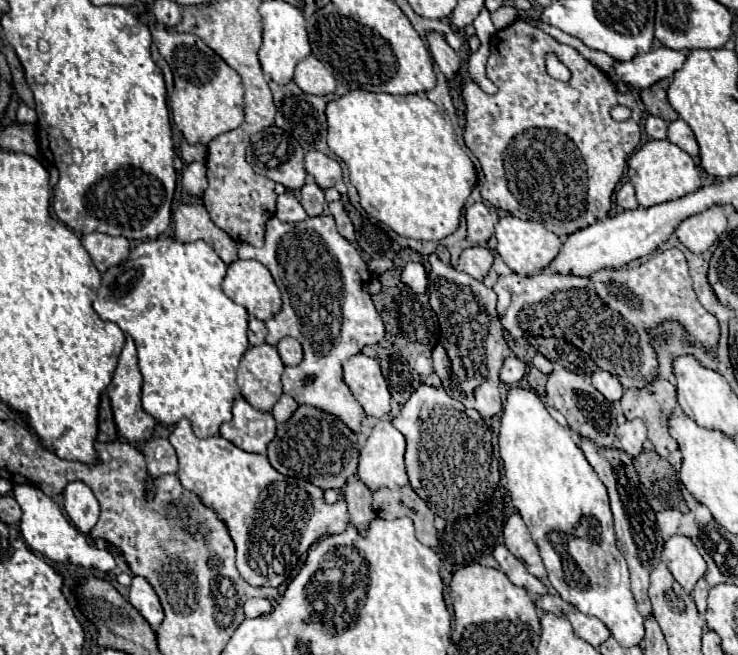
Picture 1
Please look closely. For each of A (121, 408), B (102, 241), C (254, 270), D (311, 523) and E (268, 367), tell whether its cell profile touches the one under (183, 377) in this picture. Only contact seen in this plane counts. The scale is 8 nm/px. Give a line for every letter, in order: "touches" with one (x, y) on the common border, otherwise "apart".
A: touches (141, 378)
B: touches (121, 261)
C: touches (229, 296)
D: touches (193, 429)
E: touches (237, 371)

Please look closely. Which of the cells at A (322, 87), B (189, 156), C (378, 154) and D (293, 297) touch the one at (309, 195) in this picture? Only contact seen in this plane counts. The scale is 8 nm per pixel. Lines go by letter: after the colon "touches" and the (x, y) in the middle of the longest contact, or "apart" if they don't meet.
A: apart
B: apart
C: apart
D: touches (316, 216)

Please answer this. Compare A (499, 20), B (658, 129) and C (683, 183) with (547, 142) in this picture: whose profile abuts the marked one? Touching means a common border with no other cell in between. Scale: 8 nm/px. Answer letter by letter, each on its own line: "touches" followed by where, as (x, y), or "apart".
A: touches (507, 25)
B: touches (641, 128)
C: touches (633, 153)

